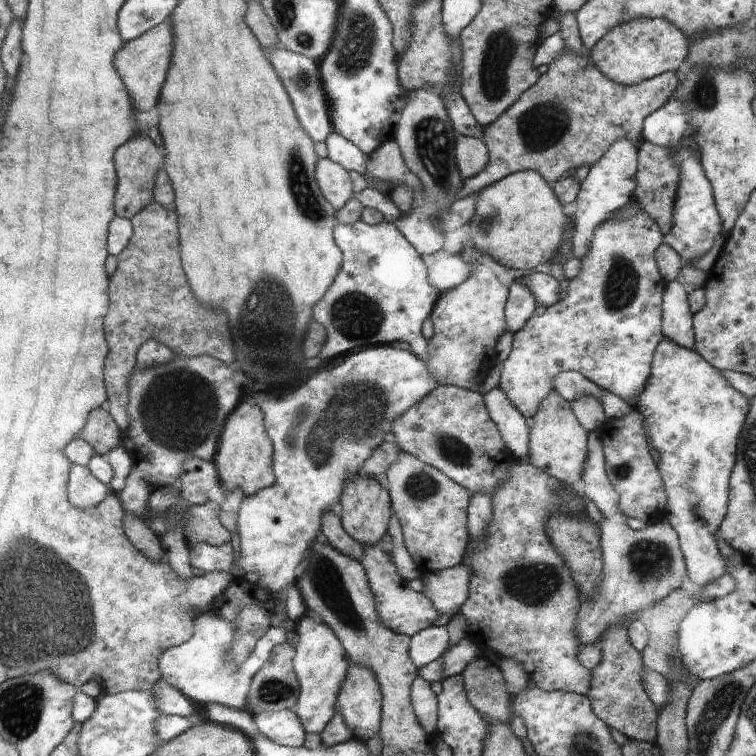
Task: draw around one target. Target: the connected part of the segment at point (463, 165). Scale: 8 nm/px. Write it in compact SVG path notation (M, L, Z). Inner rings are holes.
M457 134L455 158L459 173L467 179L475 177L488 166L490 154L482 139Z

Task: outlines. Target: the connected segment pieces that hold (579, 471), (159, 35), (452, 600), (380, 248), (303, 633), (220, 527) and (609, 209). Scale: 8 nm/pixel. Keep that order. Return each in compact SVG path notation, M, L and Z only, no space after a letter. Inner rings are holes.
M552 391L542 408L534 416L534 427L529 429L529 457L531 464L541 471L546 471L552 478L561 483L580 486L587 456L589 431L579 422L571 402L568 402L558 391Z
M172 18L149 30L144 36L126 41L125 47L118 56L118 68L124 82L131 90L132 98L135 100L138 110L150 112L160 104L160 96L162 96L170 66L172 66L174 44L175 23Z
M458 565L440 572L422 575L421 590L434 604L439 614L454 616L469 596L474 571L468 565Z
M358 219L354 223L340 223L336 238L344 246L344 274L336 277L332 294L316 306L316 322L328 332L318 357L336 358L358 348L406 340L410 350L426 362L422 322L431 316L437 304L438 289L427 277L427 265L418 256L419 251L414 250L396 224L386 222L367 225Z
M305 613L296 620L296 633L292 636L295 647L294 669L299 679L300 694L294 711L307 732L322 734L338 709L338 696L350 670L350 657L346 648L326 623L315 622Z
M211 500L203 505L191 505L191 525L187 532L189 548L197 547L199 542L220 546L230 541L230 531L219 518L220 506L218 500Z
M620 139L610 145L606 154L589 168L586 178L581 182L580 192L574 206L569 212L576 218L576 230L572 238L573 254L583 258L590 252L595 229L611 214L622 208L627 202L634 200L633 192L636 184L638 168L637 150L629 140Z

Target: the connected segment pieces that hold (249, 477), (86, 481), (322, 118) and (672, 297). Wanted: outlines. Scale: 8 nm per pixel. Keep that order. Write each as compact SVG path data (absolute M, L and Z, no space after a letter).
M243 398L227 418L214 458L223 490L242 489L246 496L274 485L276 475L273 469L273 454L273 444L265 429L263 410L253 401Z
M73 465L68 488L71 501L86 511L99 507L113 494L107 483L103 483L89 466L84 465Z
M281 46L268 51L266 54L269 56L271 65L275 67L279 78L287 89L287 93L291 97L291 101L294 103L295 113L298 115L303 129L316 142L326 142L328 136L332 134L332 124L330 124L331 116L328 116L326 96L324 96L322 82L320 82L322 74L321 70L318 70L318 66L316 66L316 60L287 51Z
M679 279L667 282L662 294L661 329L664 338L692 350L695 332L687 294Z

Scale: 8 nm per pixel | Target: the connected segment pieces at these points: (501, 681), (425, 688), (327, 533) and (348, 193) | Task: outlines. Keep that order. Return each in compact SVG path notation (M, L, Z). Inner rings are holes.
M476 657L461 672L467 698L487 719L510 722L512 708L503 672L496 661Z
M422 677L416 678L411 686L411 702L420 726L428 731L428 734L436 734L437 696Z
M327 510L323 516L323 538L327 540L337 551L350 555L359 560L363 555L363 548L357 540L354 540L342 526L339 511Z
M328 157L321 158L316 164L316 180L324 198L336 210L354 196L348 171Z

